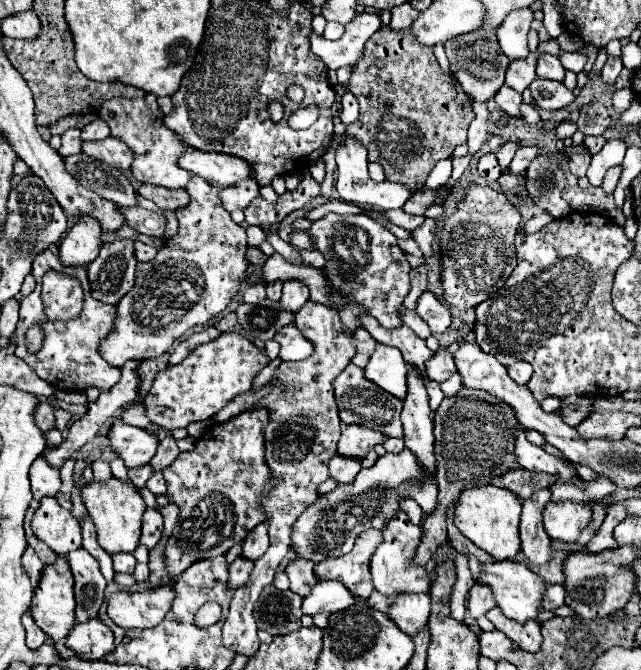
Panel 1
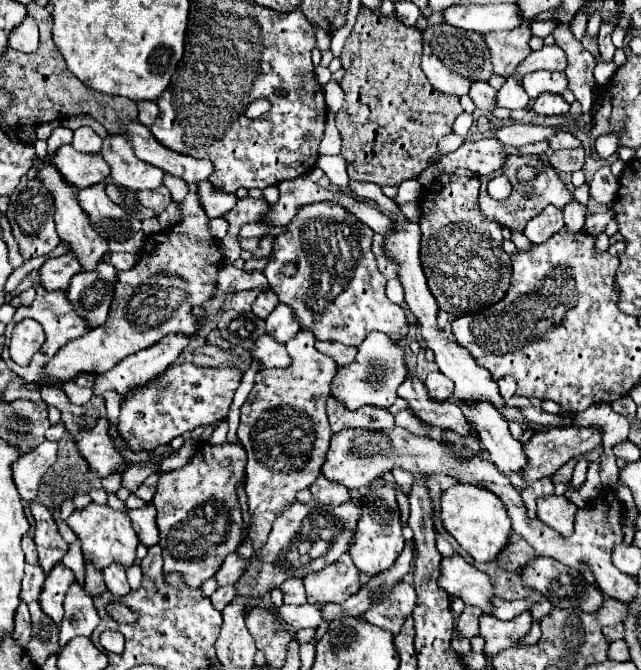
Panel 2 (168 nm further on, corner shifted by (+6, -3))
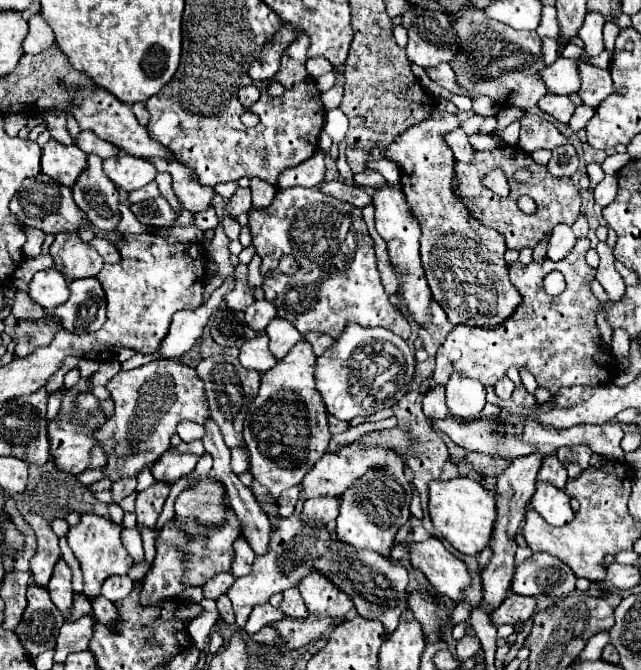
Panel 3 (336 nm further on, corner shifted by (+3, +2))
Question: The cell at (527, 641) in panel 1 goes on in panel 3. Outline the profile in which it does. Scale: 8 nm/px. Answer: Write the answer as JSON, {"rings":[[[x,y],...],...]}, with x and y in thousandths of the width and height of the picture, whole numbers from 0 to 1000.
{"rings":[[[793,887],[789,896],[768,910],[764,916],[764,928],[771,934],[780,931],[805,931],[805,928],[821,928],[836,910],[836,896],[830,890],[805,890],[805,887]]]}

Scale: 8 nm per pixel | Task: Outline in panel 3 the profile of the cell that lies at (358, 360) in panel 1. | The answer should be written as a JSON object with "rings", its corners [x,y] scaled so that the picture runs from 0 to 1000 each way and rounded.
{"rings":[[[480,496],[480,499],[474,499],[474,507],[487,513],[490,528],[502,528],[521,510],[521,504],[515,504],[512,499],[499,499],[499,496]]]}

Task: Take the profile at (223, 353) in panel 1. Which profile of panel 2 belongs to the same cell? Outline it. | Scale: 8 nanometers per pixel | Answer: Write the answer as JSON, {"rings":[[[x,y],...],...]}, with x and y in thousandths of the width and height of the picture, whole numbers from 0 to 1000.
{"rings":[[[304,542],[267,545],[229,578],[192,596],[183,637],[186,649],[207,673],[223,673],[257,664],[304,637],[342,631],[357,616],[363,587],[376,575],[376,557],[376,548],[367,542],[351,548],[310,548]]]}

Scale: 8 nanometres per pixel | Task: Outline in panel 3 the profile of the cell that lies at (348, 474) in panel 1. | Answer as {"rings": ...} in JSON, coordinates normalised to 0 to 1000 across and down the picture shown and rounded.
{"rings":[[[487,743],[474,749],[474,761],[468,764],[468,776],[477,782],[518,782],[524,776],[527,743]]]}

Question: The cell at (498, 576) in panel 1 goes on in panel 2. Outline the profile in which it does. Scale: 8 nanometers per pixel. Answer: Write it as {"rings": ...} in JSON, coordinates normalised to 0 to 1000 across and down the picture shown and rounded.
{"rings":[[[719,828],[691,831],[685,870],[700,888],[716,888],[729,903],[750,906],[754,915],[769,915],[769,870],[763,858],[741,849]]]}

